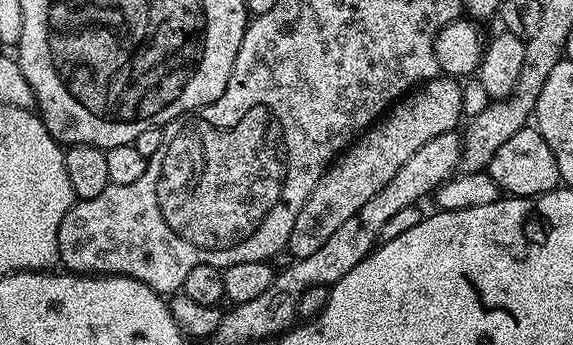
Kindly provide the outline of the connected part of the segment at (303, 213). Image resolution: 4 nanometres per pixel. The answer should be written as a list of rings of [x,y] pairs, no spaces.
[[[443,74],[427,80],[419,90],[413,90],[400,97],[371,128],[360,133],[355,141],[348,145],[335,160],[329,164],[322,178],[310,190],[310,198],[302,206],[294,222],[294,230],[288,243],[287,251],[295,259],[306,258],[323,246],[334,230],[342,226],[353,214],[358,214],[398,170],[421,146],[426,146],[430,138],[438,134],[457,131],[456,123],[462,120],[461,81]]]

